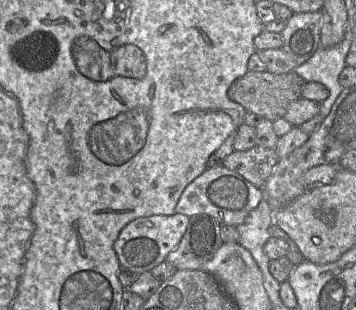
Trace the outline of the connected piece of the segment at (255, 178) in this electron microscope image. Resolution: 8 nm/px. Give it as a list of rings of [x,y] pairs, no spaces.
[[[255,145],[245,151],[234,150],[221,165],[237,172],[254,186],[263,188],[278,159],[274,149]]]

